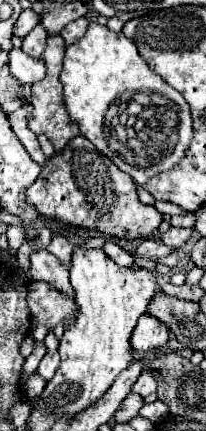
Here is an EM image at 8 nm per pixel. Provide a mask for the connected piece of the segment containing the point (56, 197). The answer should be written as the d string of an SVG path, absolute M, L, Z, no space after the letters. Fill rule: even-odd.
M83 135L67 143L63 153L47 159L41 175L27 189L27 199L43 217L59 219L61 223L77 229L95 229L103 235L125 241L151 237L163 221L163 215L155 207L139 201L135 181L115 167L115 163L97 151Z

